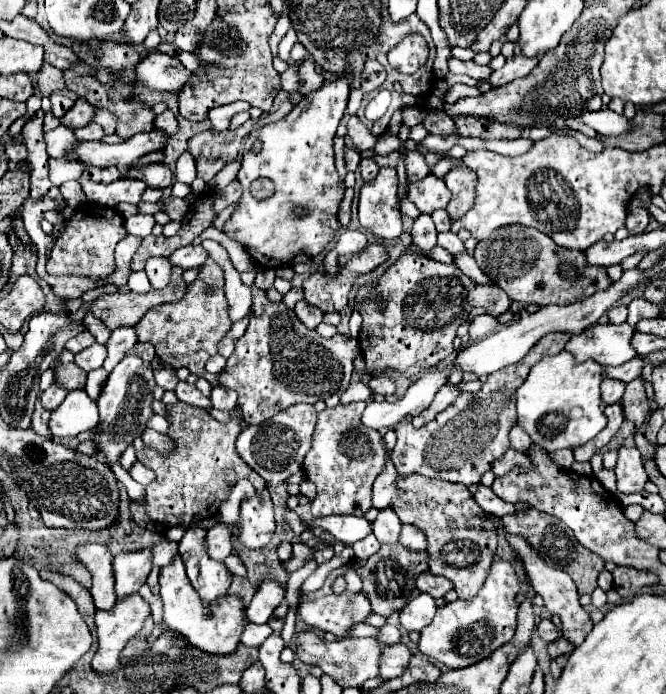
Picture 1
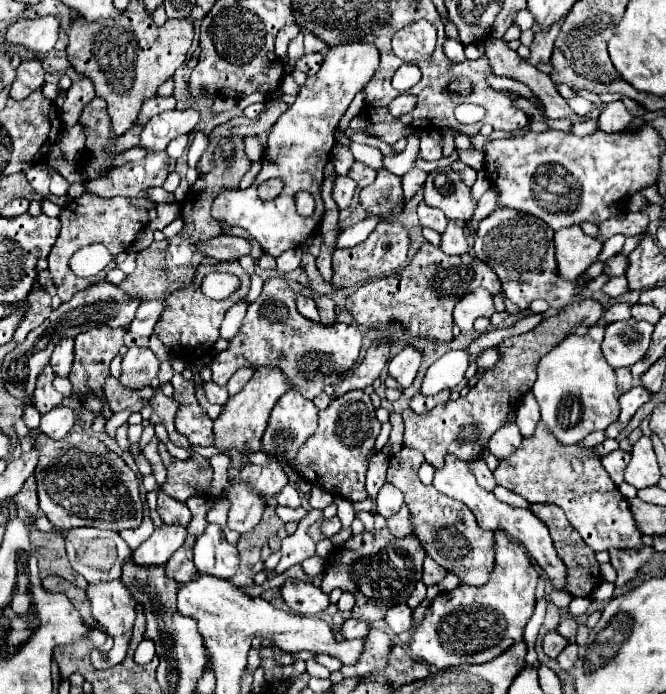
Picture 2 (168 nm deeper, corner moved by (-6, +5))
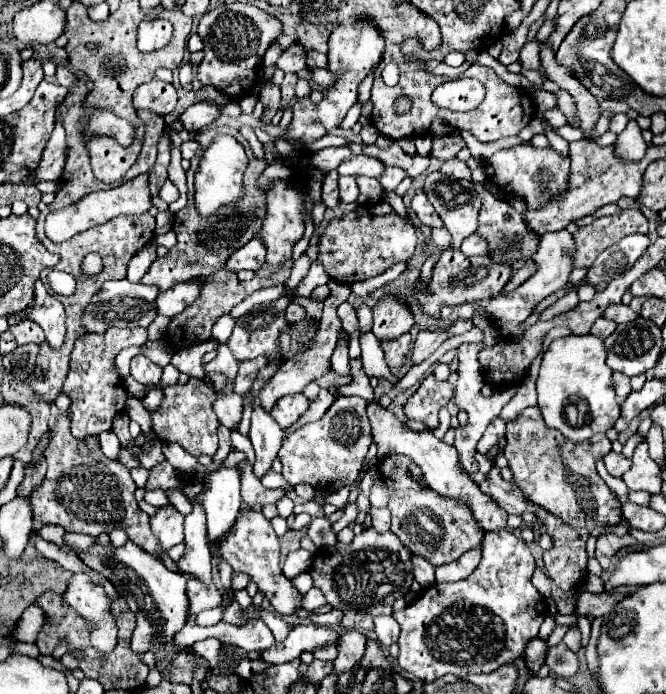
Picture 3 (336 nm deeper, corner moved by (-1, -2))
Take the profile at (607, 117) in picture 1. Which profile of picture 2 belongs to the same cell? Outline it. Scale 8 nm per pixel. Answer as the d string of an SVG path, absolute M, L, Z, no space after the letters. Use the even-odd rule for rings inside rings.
M576 97L576 99L570 99L568 105L574 109L574 113L578 115L588 115L592 109L594 109L594 103L584 99L584 97Z

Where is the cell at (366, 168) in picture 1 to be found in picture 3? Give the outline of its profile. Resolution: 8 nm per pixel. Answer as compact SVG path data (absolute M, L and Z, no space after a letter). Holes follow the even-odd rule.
M339 176L339 198L345 204L353 204L357 202L359 196L359 188L355 182L355 176Z

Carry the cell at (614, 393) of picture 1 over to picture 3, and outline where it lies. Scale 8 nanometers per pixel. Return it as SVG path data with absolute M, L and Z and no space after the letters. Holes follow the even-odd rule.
M613 372L613 382L615 382L615 392L619 402L623 402L629 392L631 392L631 384L629 384L629 376L623 376L621 372Z

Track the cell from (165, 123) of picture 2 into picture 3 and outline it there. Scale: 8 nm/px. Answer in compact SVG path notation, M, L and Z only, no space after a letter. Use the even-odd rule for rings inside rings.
M199 102L199 104L193 104L189 110L185 110L179 120L183 122L183 126L189 130L189 132L199 132L203 130L205 126L213 124L217 118L221 116L221 108L217 104L209 104L209 102Z

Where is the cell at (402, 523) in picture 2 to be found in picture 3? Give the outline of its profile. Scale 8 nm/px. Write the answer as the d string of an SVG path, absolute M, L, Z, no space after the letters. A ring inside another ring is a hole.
M371 506L371 526L377 532L387 532L389 530L389 522L391 522L391 514L387 508L373 508Z

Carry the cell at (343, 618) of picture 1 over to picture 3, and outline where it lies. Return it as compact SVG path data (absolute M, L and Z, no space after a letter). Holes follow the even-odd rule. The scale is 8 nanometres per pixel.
M247 508L241 510L235 518L235 524L231 530L215 542L213 548L215 554L219 554L223 560L231 564L235 572L245 572L251 582L257 584L257 588L267 596L267 600L273 604L273 608L281 614L293 614L295 608L301 606L303 594L295 590L291 580L287 580L279 566L279 538L271 526L271 522L263 516L263 512Z

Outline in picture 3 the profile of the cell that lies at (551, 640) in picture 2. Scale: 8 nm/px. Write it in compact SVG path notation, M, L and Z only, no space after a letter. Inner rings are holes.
M535 638L531 640L527 646L525 646L525 664L529 668L529 672L537 674L541 664L545 662L545 656L547 656L547 646L545 646L545 640L541 638Z

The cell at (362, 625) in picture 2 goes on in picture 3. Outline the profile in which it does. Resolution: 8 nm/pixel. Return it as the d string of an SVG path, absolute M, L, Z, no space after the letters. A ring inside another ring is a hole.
M313 624L293 626L289 630L289 636L283 642L275 642L271 648L263 650L259 654L259 660L267 662L267 664L289 662L289 660L297 658L303 650L313 652L313 648L317 648L325 642L335 642L337 638L339 638L339 632L329 630L329 628L321 628L321 626L313 626Z

